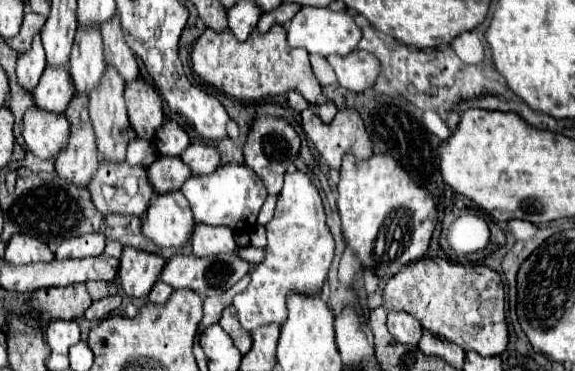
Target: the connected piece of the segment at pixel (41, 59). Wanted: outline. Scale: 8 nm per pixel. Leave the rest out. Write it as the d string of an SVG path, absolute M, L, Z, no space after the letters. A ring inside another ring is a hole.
M36 33L30 51L26 51L18 57L18 67L16 67L18 83L22 87L26 87L28 91L32 91L38 85L38 81L44 73L44 67L46 67L46 55L44 55L44 49L42 49L40 33Z

